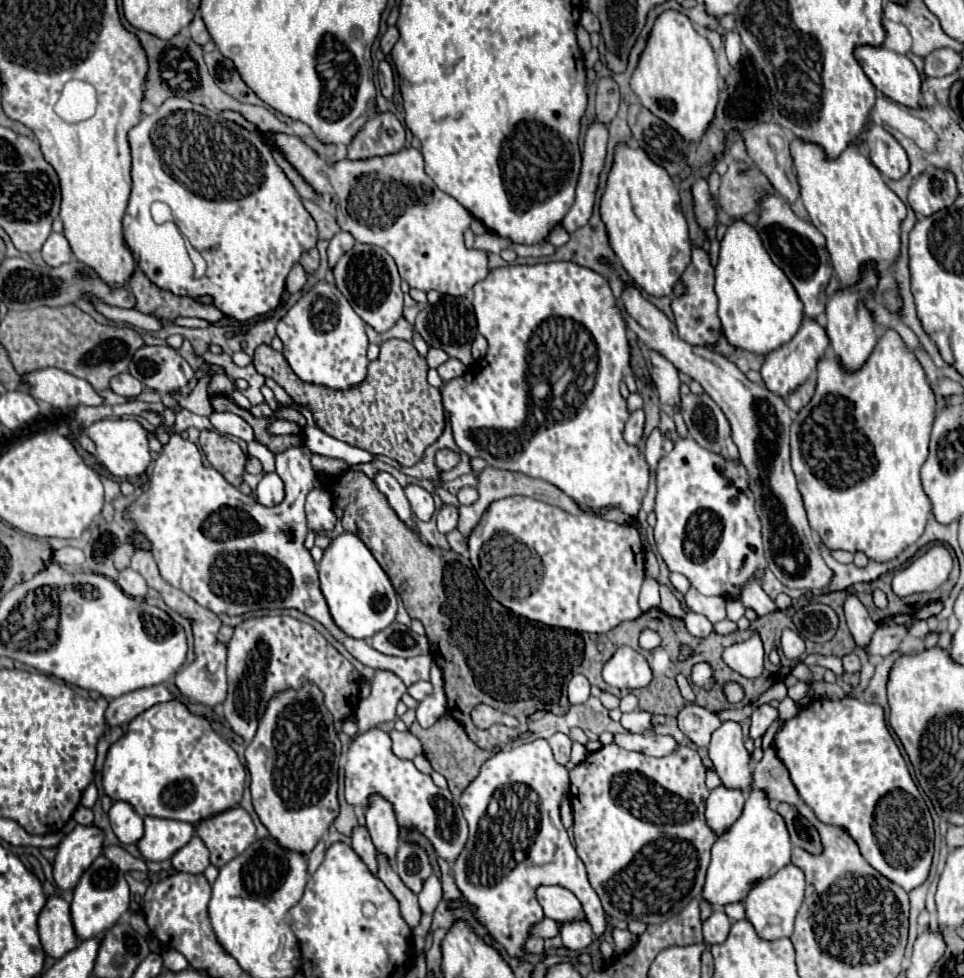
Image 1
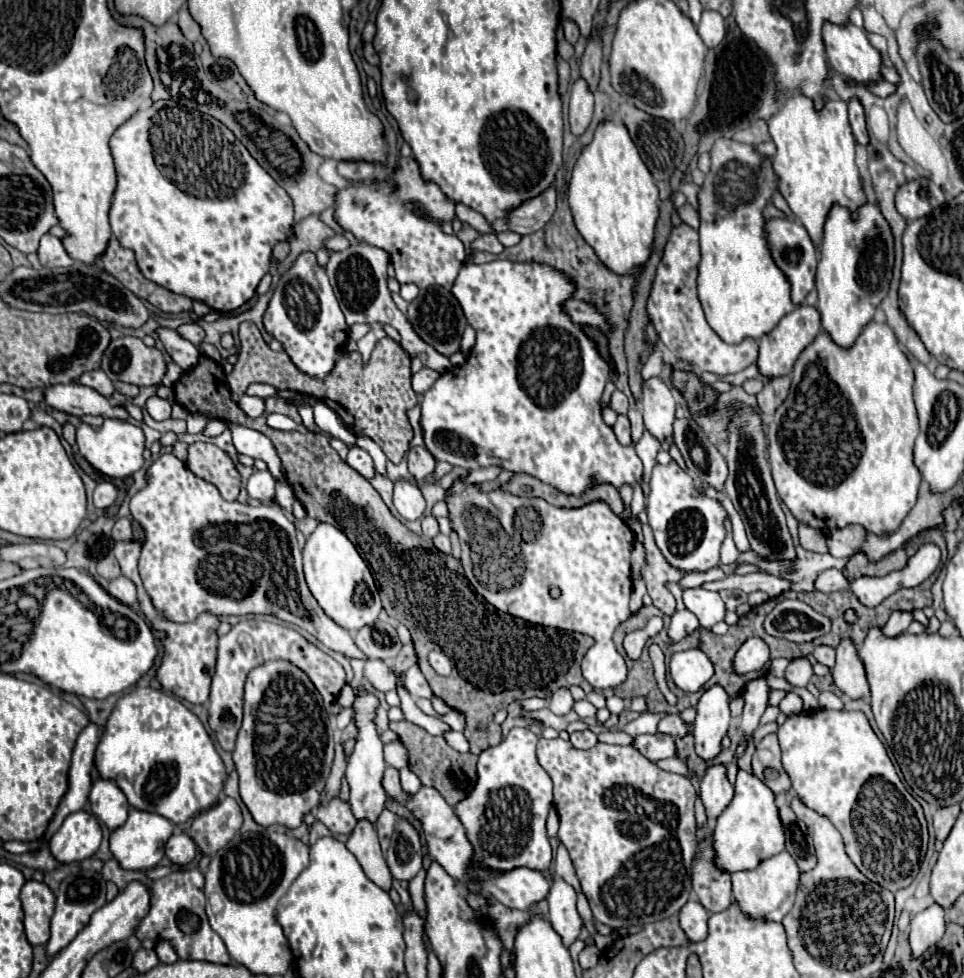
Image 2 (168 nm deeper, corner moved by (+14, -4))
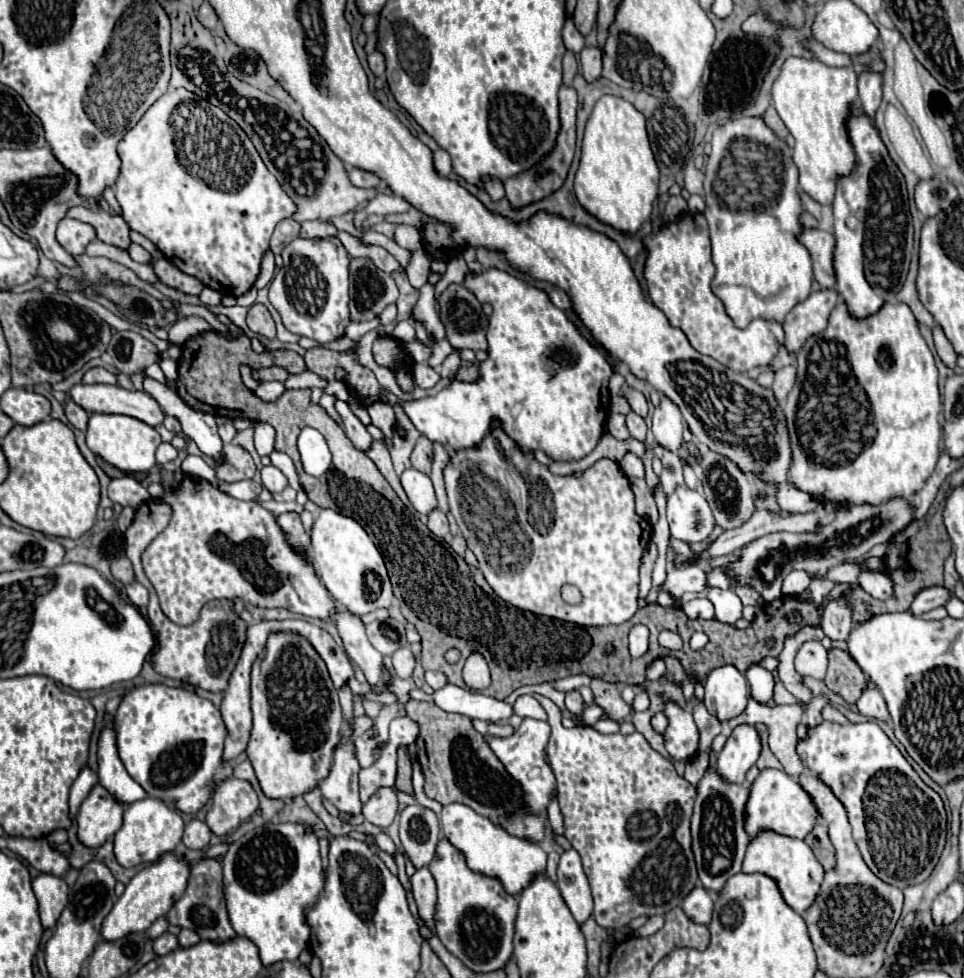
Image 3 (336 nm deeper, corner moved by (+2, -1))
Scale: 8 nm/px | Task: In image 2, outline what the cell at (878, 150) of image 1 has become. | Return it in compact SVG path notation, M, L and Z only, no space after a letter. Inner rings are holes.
M852 99L848 103L848 115L850 115L850 127L852 127L852 133L854 133L854 139L862 147L868 147L870 137L868 137L866 125L864 125L864 109L862 109L862 105L856 99Z

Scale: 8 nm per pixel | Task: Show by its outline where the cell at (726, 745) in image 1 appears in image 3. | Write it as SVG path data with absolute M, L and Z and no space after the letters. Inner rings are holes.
M732 664L714 668L706 676L704 688L706 708L720 720L730 720L738 716L746 708L746 700L750 696L746 676Z

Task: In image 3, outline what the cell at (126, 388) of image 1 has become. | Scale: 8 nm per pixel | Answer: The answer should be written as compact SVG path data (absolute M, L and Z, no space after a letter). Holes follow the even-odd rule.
M96 366L86 370L86 374L82 376L82 384L116 384L116 376L106 368Z

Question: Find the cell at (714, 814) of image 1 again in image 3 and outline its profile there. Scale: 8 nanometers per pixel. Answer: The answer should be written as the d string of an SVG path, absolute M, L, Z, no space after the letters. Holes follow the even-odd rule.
M738 724L728 736L724 748L718 754L718 772L728 782L744 782L750 766L756 764L762 752L762 740L752 724Z

